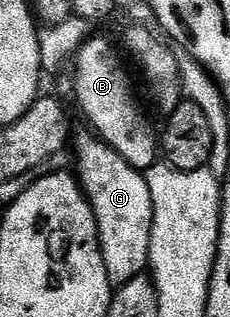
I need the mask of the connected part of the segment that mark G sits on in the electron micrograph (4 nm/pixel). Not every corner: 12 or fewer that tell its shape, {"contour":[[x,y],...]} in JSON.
{"contour":[[96,134],[75,139],[109,282],[149,265],[142,172]]}

